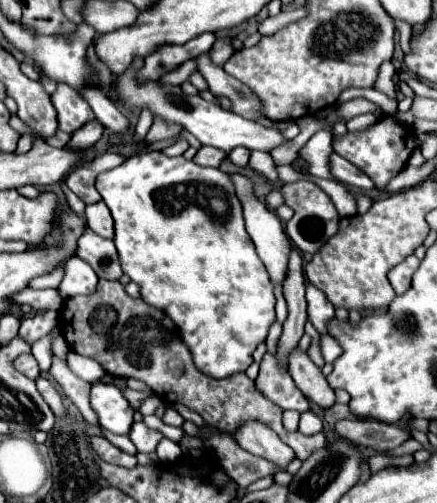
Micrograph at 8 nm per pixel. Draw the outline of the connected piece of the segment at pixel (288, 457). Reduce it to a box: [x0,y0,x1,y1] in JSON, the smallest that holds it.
[234,423,294,471]

